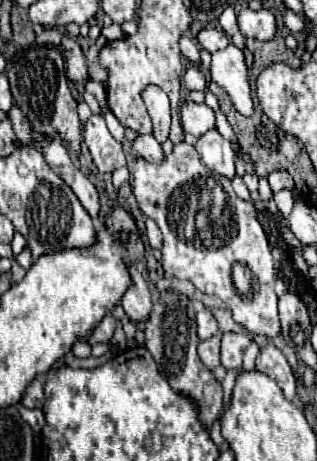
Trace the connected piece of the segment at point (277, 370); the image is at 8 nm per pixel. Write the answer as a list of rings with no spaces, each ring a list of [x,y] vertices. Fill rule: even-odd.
[[[267,344],[261,348],[259,356],[257,356],[257,364],[255,368],[263,374],[267,374],[269,378],[273,378],[279,388],[283,390],[283,396],[287,400],[293,400],[297,396],[297,390],[295,390],[295,376],[293,376],[293,370],[291,366],[287,364],[285,356],[273,346],[273,344]]]

